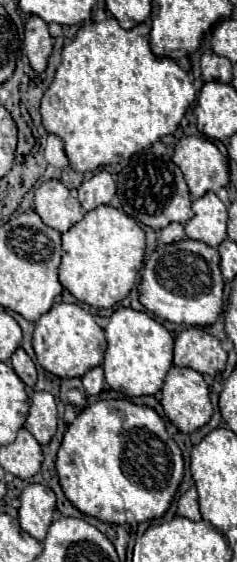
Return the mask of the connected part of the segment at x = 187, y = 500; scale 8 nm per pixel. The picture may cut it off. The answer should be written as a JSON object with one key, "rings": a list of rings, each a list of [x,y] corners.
{"rings":[[[189,488],[189,490],[179,498],[177,514],[183,516],[183,518],[189,518],[189,520],[201,520],[199,504],[197,504],[197,490],[195,490],[195,488]]]}

